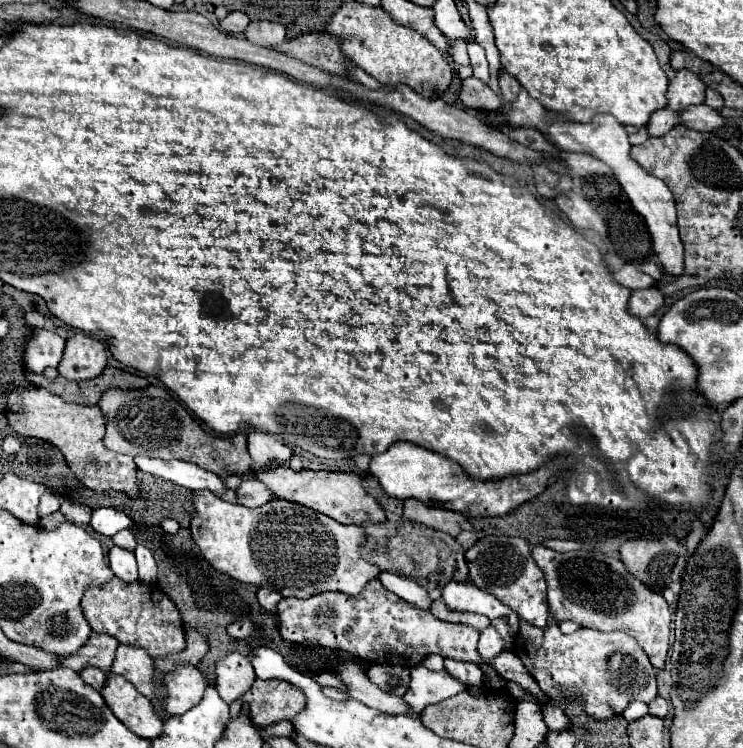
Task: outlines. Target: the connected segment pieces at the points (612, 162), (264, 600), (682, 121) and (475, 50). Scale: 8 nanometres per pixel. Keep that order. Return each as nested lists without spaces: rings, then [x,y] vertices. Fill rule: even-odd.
[[[521,89],[517,101],[511,103],[511,111],[509,111],[509,125],[511,127],[533,127],[539,129],[541,133],[547,133],[551,137],[551,141],[563,149],[563,151],[577,151],[577,153],[591,153],[597,159],[601,159],[603,163],[607,163],[613,171],[617,181],[621,183],[623,191],[627,193],[627,197],[631,199],[633,207],[645,217],[647,227],[651,231],[653,237],[653,249],[661,261],[661,267],[667,275],[679,277],[685,271],[685,263],[683,263],[683,243],[679,239],[679,229],[677,225],[677,213],[675,213],[675,201],[673,195],[669,193],[669,187],[645,173],[631,157],[629,157],[629,139],[627,139],[627,131],[621,123],[617,123],[611,115],[601,115],[601,117],[593,117],[591,123],[567,123],[561,119],[553,119],[547,121],[545,119],[545,107],[535,101],[533,97],[529,97],[529,93],[525,89]]]
[[[261,587],[259,589],[259,593],[257,593],[257,601],[261,603],[261,607],[263,609],[267,609],[269,613],[275,613],[277,609],[275,609],[275,605],[277,605],[277,601],[281,599],[281,595],[277,593],[277,591],[273,591],[273,589],[269,589],[269,587]]]
[[[707,105],[685,107],[685,111],[679,113],[679,125],[684,125],[700,132],[716,131],[726,121],[726,118],[717,113],[716,110],[707,107]]]
[[[469,41],[467,43],[467,53],[469,53],[469,59],[471,59],[471,67],[473,67],[473,75],[477,79],[481,79],[483,83],[489,81],[489,65],[487,65],[487,57],[485,57],[485,49],[475,43],[475,41]]]

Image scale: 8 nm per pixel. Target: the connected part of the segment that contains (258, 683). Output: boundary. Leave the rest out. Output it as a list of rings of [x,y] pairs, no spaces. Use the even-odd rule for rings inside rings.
[[[255,679],[251,691],[245,693],[243,699],[251,703],[251,719],[259,727],[267,727],[283,719],[293,719],[305,709],[307,703],[301,689],[281,679]]]

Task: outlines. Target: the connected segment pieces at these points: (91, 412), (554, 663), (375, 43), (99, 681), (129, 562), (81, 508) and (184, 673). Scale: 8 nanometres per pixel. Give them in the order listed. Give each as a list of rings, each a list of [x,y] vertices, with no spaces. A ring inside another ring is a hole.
[[[17,387],[7,395],[5,415],[15,433],[23,437],[37,437],[37,439],[49,441],[57,449],[61,449],[69,469],[85,487],[93,491],[111,491],[111,489],[125,491],[129,497],[135,497],[139,493],[137,477],[135,477],[137,473],[135,461],[133,457],[119,455],[105,449],[103,445],[105,417],[103,413],[95,413],[95,411],[99,409],[85,407],[79,403],[65,403],[61,397],[41,387],[33,387],[33,389]]]
[[[549,613],[545,629],[519,619],[519,633],[513,643],[513,653],[523,661],[527,671],[537,679],[539,687],[555,701],[555,705],[542,710],[543,720],[549,730],[561,731],[571,727],[571,721],[562,706],[561,687],[575,689],[583,702],[585,713],[595,719],[609,719],[621,715],[629,701],[645,701],[657,697],[655,675],[657,669],[649,663],[645,651],[627,633],[603,633],[597,629],[581,627],[571,635],[563,635],[559,623]],[[580,693],[580,696],[579,696]]]
[[[343,3],[327,23],[327,31],[343,39],[343,53],[351,59],[351,63],[365,69],[383,85],[407,85],[427,99],[441,97],[451,85],[453,69],[441,51],[415,29],[397,25],[381,7],[369,7],[361,3],[355,3],[353,7],[351,3]]]
[[[85,667],[79,675],[83,677],[85,683],[89,683],[89,685],[95,687],[95,689],[101,689],[101,687],[105,685],[105,679],[107,679],[105,671],[101,671],[101,669],[97,669],[97,667]]]
[[[115,545],[115,547],[109,551],[109,565],[111,565],[113,573],[115,573],[119,579],[123,579],[123,581],[127,581],[127,583],[137,581],[137,563],[135,563],[135,557],[133,557],[131,551],[121,549],[121,547]]]
[[[65,500],[61,505],[61,511],[67,515],[68,521],[83,525],[89,524],[93,510],[81,503]]]
[[[197,667],[177,669],[165,683],[167,683],[167,699],[163,707],[167,715],[181,715],[193,705],[197,705],[207,687]]]

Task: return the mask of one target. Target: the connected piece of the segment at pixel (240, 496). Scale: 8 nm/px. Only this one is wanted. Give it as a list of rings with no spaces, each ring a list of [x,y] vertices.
[[[243,477],[241,485],[235,489],[237,493],[237,503],[245,505],[245,507],[261,507],[267,501],[275,499],[269,497],[269,489],[265,489],[265,485],[261,485],[259,481],[253,481],[249,477]]]

